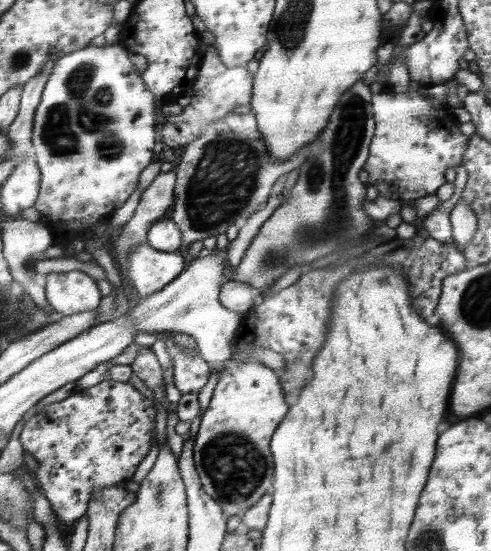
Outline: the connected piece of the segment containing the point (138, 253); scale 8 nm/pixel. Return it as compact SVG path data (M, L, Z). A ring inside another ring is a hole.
M137 243L127 253L127 276L139 299L156 294L179 278L183 272L183 256L179 250L165 252L153 248L150 243Z

